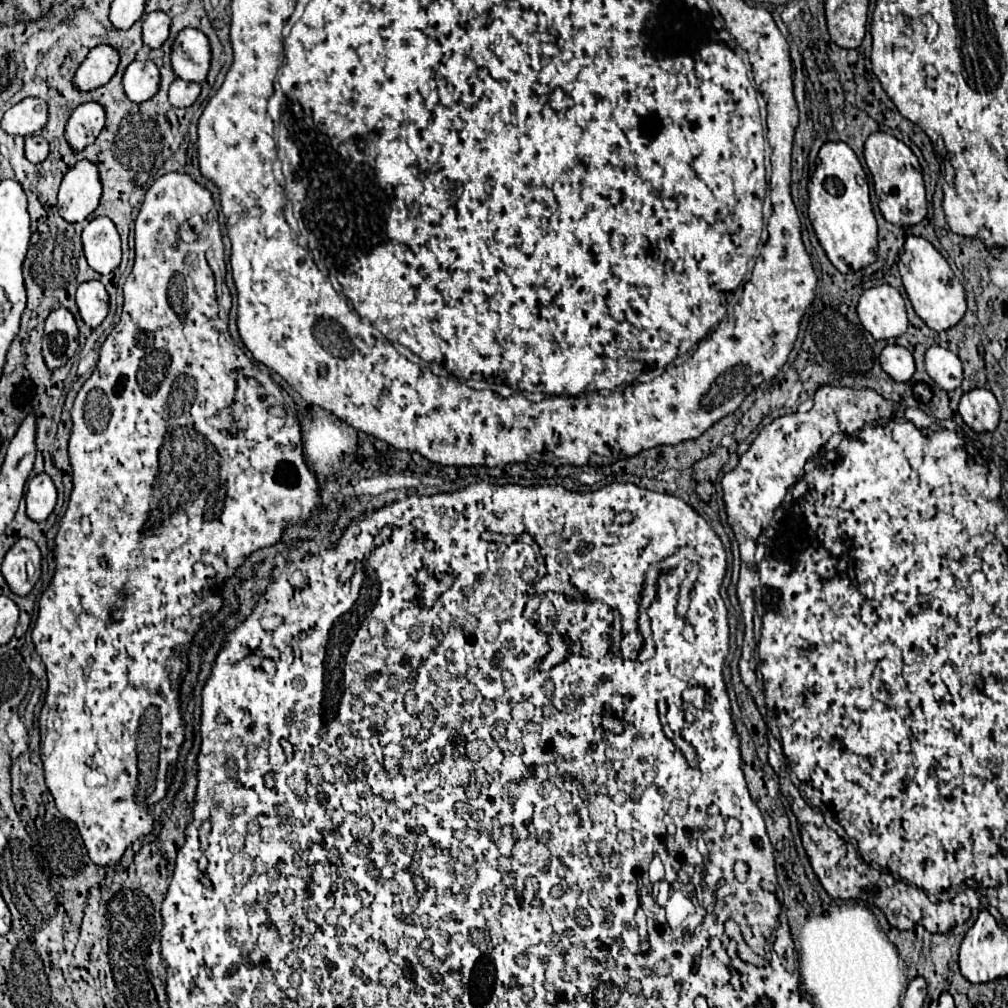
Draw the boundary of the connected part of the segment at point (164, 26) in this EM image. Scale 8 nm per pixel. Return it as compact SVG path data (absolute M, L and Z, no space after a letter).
M161 11L149 13L143 21L143 41L153 49L161 47L169 37L169 29L171 29L171 17L167 13Z

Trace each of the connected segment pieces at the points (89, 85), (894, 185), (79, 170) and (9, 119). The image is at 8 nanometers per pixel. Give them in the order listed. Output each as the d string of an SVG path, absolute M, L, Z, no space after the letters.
M97 45L95 49L89 51L85 61L77 69L75 79L73 79L75 85L81 91L89 91L89 89L97 89L105 85L117 71L119 57L121 55L111 45Z
M873 133L865 141L865 163L873 175L875 195L879 199L879 209L885 221L893 225L917 225L927 215L925 185L921 175L921 165L913 151L889 133Z
M89 159L77 161L73 169L67 171L59 189L59 215L69 223L79 223L91 215L101 199L101 177L97 165Z
M27 97L5 111L1 119L1 127L9 135L29 137L29 135L41 133L41 129L45 127L45 121L47 121L45 101L41 101L39 97Z

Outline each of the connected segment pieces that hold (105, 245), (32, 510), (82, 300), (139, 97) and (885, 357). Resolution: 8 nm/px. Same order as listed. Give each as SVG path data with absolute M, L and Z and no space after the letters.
M97 217L83 229L83 251L91 269L109 275L121 263L121 237L109 217Z
M39 473L29 481L27 489L27 515L33 521L45 521L57 503L57 489L47 473Z
M85 281L77 287L77 307L89 327L101 325L109 313L109 293L101 281Z
M133 61L123 75L123 89L135 103L151 99L161 83L161 75L153 61Z
M887 345L879 357L881 367L895 381L909 381L915 373L913 355L901 345Z

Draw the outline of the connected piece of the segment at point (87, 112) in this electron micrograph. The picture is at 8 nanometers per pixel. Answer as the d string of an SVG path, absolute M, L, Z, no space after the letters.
M97 101L79 105L67 121L65 139L73 149L83 149L97 139L105 125L105 109Z

